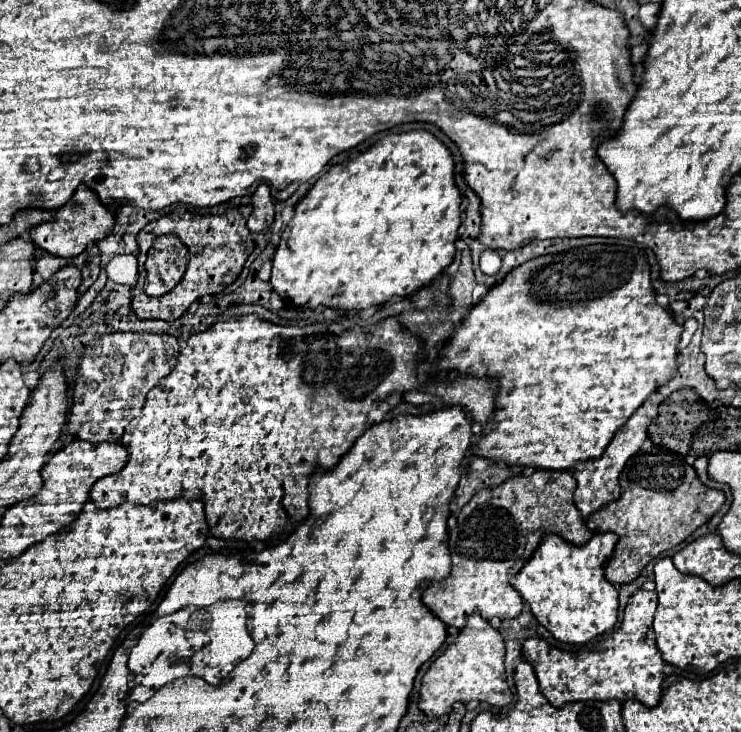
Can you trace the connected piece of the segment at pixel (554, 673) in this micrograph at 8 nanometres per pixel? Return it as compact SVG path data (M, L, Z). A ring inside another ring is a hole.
M638 590L626 606L620 630L594 650L568 652L552 648L542 638L528 638L522 646L522 656L532 664L540 682L540 692L544 692L548 702L556 708L580 700L640 700L644 706L656 706L662 696L662 668L666 662L656 646L656 636L652 630L654 610L656 592Z

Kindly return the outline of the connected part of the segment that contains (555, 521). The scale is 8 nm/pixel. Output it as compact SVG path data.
M536 470L530 476L512 476L504 480L496 488L486 488L480 490L478 494L472 496L472 500L462 508L462 512L456 518L456 526L450 530L450 554L452 554L452 572L446 580L442 582L432 582L424 594L422 600L424 604L448 626L454 628L464 628L466 618L472 612L480 612L482 618L490 620L494 616L498 618L516 618L522 608L524 600L522 596L512 588L510 578L520 572L520 568L532 558L534 550L540 546L544 536L558 534L564 538L568 544L582 546L592 538L592 532L586 528L584 520L580 518L580 512L576 512L574 506L574 488L576 480L572 472L562 470Z

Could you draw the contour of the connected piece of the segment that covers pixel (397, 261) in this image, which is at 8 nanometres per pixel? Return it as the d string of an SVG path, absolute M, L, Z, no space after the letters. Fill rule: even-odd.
M410 130L410 132L400 132L400 134L388 134L382 140L378 140L372 148L362 152L358 158L334 164L328 172L324 172L318 182L308 190L308 194L296 204L294 218L286 224L286 230L282 232L282 240L278 244L278 250L272 258L272 278L270 284L274 292L280 294L280 298L290 300L296 306L306 306L306 308L316 308L316 306L328 306L328 308L346 308L346 310L364 310L376 304L388 302L392 296L408 296L420 286L428 286L438 274L444 272L444 268L454 260L456 252L456 240L458 240L458 228L460 228L460 204L462 196L460 190L456 188L454 182L454 158L452 152L444 142L440 142L432 132L428 130Z

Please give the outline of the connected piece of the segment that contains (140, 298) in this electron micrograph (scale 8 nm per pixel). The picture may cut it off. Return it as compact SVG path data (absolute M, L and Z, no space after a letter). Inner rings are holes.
M238 206L238 208L230 208L224 214L216 214L216 216L196 216L192 212L186 210L174 210L166 216L162 216L160 220L150 222L138 236L138 254L146 254L150 248L150 242L156 236L162 234L176 234L186 246L188 246L188 268L184 278L178 282L178 286L164 294L162 298L150 298L144 290L136 290L134 298L132 298L132 310L140 320L176 320L180 318L188 306L192 302L196 302L198 298L206 296L206 294L216 294L222 292L228 284L232 284L238 274L244 268L246 258L252 254L254 250L254 240L250 236L250 230L246 226L246 220L250 216L252 208L250 206Z

